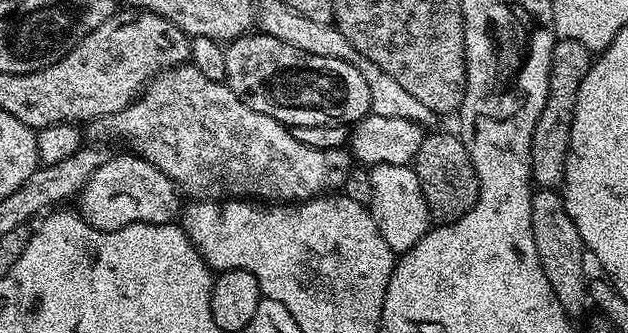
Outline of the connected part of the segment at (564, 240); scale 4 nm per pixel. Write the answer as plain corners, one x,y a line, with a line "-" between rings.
537,188
532,195
532,226
534,227
534,243
538,247
538,255
540,256
540,266
546,271
546,279
550,279
550,285
552,290
554,291
554,295
559,301
562,303
562,307
568,314
576,315
576,312
579,311
580,308
583,307
584,301
585,305
586,302
589,300
590,293
589,290
586,288
586,281
584,285
584,257
586,258
586,250
584,248
584,241
578,235
578,227
574,227
574,219
570,219
570,215
566,211
566,207
564,206
564,199
563,196
556,189
542,189

